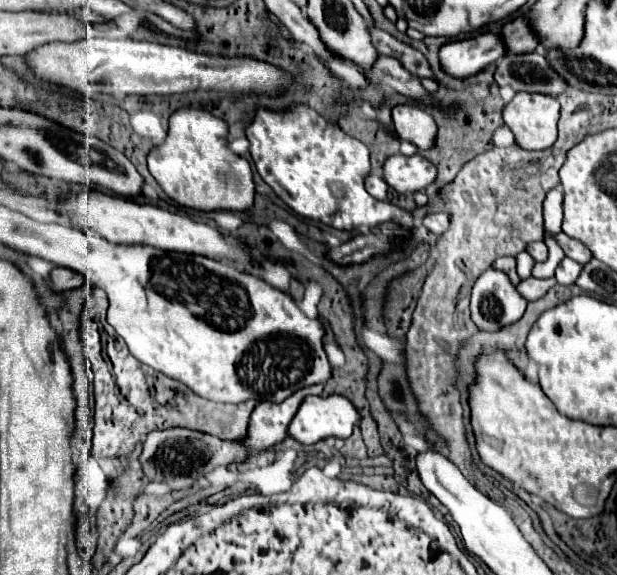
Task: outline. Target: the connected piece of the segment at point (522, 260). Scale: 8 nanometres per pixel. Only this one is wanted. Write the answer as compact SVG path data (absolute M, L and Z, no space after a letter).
M521 252L521 254L515 256L515 260L517 260L517 274L521 278L529 278L531 276L531 270L533 270L533 264L535 264L533 258L527 252Z

